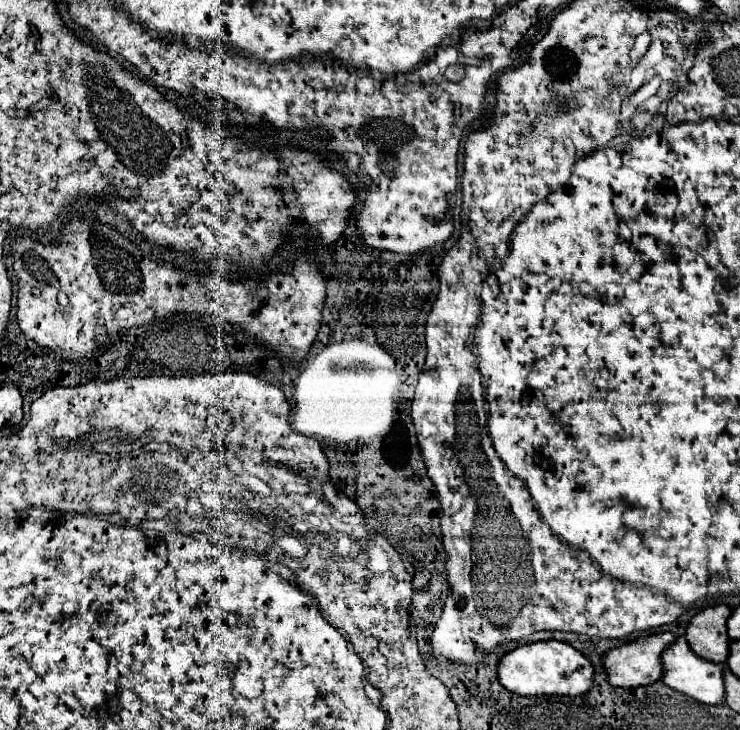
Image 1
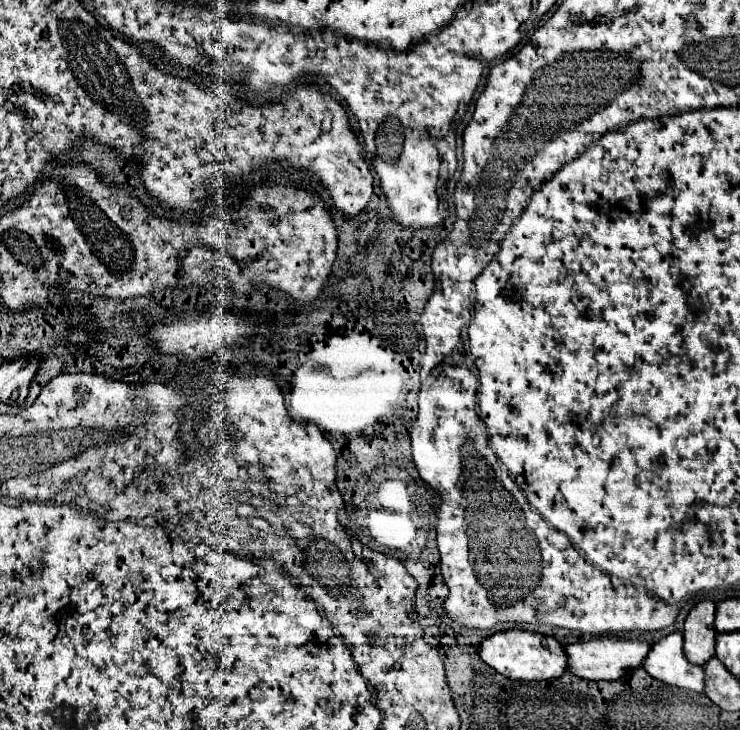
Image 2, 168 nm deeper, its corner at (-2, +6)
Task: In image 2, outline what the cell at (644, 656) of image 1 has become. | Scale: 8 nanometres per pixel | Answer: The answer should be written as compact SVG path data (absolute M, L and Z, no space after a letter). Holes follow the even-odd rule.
M599 637L585 643L573 643L565 647L565 653L569 655L569 671L581 679L605 679L615 681L621 679L627 669L641 667L643 659L647 657L651 645L643 641L627 641L617 637Z

